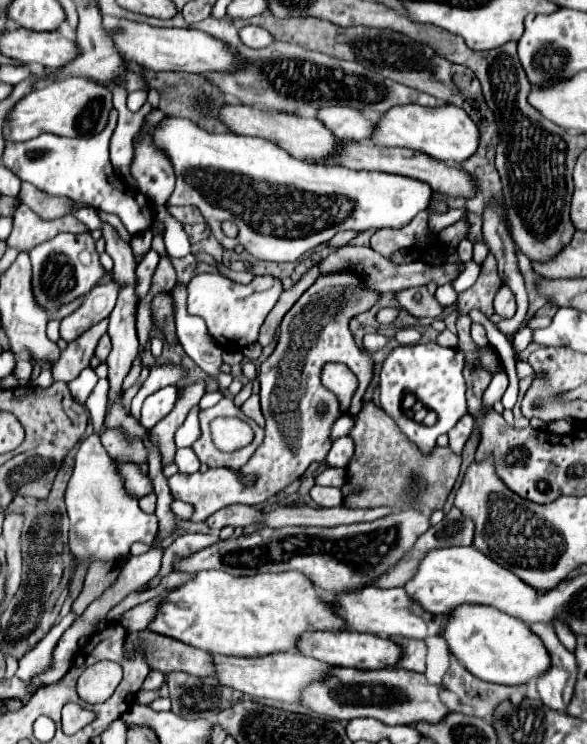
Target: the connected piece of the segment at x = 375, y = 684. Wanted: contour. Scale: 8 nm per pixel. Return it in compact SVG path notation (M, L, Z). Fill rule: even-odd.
M331 667L331 675L323 679L323 683L311 683L311 687L303 689L301 705L327 715L333 721L351 721L355 717L373 717L383 721L385 725L411 725L417 721L437 723L441 721L449 709L439 699L439 685L427 683L423 673L407 671L407 669L377 669L377 671L361 671L347 667Z

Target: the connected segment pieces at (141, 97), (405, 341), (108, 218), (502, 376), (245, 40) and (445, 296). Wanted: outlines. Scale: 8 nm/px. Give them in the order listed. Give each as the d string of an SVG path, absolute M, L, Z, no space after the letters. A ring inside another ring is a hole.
M147 89L145 91L135 91L127 95L127 109L137 113L141 109L141 105L147 101Z
M401 328L395 336L400 336L400 345L414 345L419 343L421 334L413 328Z
M97 211L97 215L99 215L99 217L103 217L103 221L105 221L105 223L109 223L109 225L119 233L119 237L121 237L121 239L131 241L131 235L127 233L127 229L123 227L123 223L121 223L115 215L111 215L111 213L103 213L103 211Z
M499 371L499 375L493 375L493 381L491 381L491 385L487 387L487 391L483 395L485 405L493 405L495 401L499 401L503 397L505 389L507 389L507 373Z
M247 25L247 27L241 27L239 29L239 39L243 45L247 47L253 47L253 49L259 49L259 47L267 47L269 43L273 43L275 39L261 27L253 27L253 25Z
M451 281L451 283L445 283L445 285L441 285L441 287L437 287L435 297L437 297L437 301L439 301L443 307L455 305L455 303L457 303L457 291L453 289L453 281Z

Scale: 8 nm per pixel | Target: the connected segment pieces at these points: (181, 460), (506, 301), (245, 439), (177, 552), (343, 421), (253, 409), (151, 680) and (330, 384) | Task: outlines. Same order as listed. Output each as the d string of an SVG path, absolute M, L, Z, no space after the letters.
M181 449L181 453L175 455L175 465L181 473L195 473L201 467L199 459L193 455L193 449Z
M503 283L501 289L497 291L495 295L495 313L503 319L511 319L515 315L515 309L517 309L517 303L515 303L515 295L513 291Z
M213 419L211 439L219 451L237 451L253 441L253 431L241 419Z
M207 533L207 535L183 535L179 539L173 541L171 547L165 549L165 555L163 555L163 565L161 565L161 571L159 575L165 577L173 571L173 557L187 557L203 547L209 547L213 543L219 541L219 535L213 535L213 533Z
M349 415L339 417L339 419L337 419L337 423L335 423L335 427L333 427L331 437L333 437L333 439L337 439L337 437L341 437L341 435L347 435L347 433L351 431L351 427L353 427L353 425L355 425L355 419L353 419L353 417L349 417Z
M251 395L251 397L245 401L245 405L241 407L241 411L243 411L247 417L251 417L259 427L263 427L263 425L265 425L265 419L263 419L263 415L261 415L259 395Z
M151 671L143 683L143 689L151 689L151 691L159 691L161 685L165 681L165 675L163 673L157 673L157 671Z
M329 363L323 367L321 381L329 391L333 391L339 397L341 409L347 411L351 405L351 397L357 389L357 377L351 373L351 369L341 363Z

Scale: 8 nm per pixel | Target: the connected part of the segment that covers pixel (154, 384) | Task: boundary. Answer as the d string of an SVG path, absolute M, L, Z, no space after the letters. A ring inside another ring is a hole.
M167 363L165 365L149 365L149 377L147 377L145 385L139 389L139 393L133 399L131 417L135 417L139 421L141 419L141 405L143 405L143 401L151 393L155 393L155 391L159 391L159 389L163 389L167 385L177 385L177 381L181 377L185 377L185 375L187 375L187 369L181 363L179 365L167 365Z

